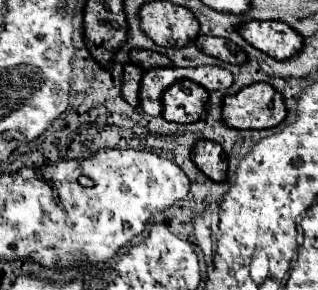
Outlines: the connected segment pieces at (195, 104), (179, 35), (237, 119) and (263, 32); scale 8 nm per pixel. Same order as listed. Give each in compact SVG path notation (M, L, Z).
M182 79L164 91L160 101L162 101L162 117L166 121L192 123L196 121L196 117L200 117L200 113L204 113L208 93L194 81Z
M168 1L144 3L138 15L142 31L160 47L184 47L200 33L200 25L196 17L192 17L192 11Z
M256 83L222 99L222 121L232 129L268 129L286 117L286 107L268 83Z
M246 21L236 29L252 47L280 61L302 49L302 37L282 21Z

